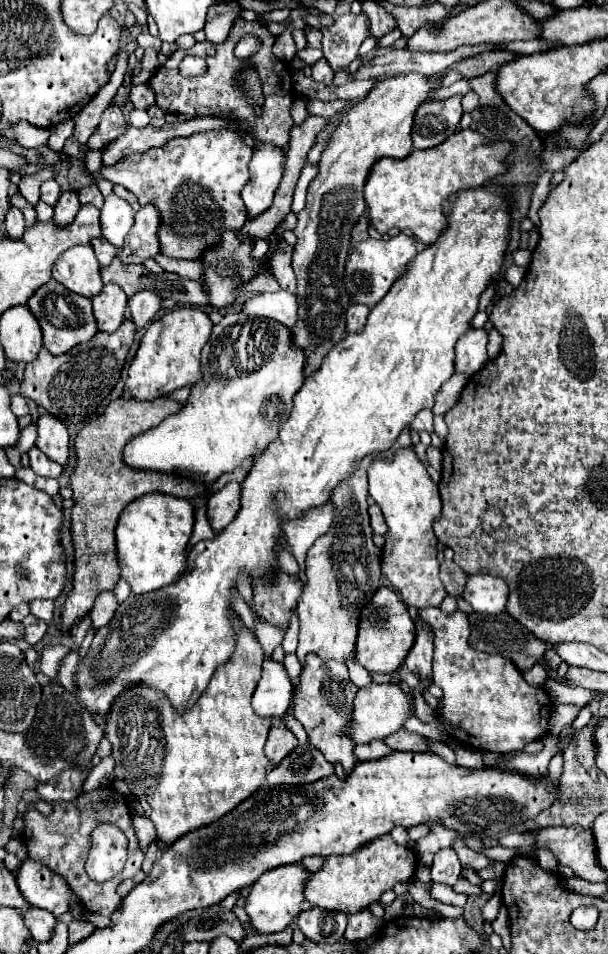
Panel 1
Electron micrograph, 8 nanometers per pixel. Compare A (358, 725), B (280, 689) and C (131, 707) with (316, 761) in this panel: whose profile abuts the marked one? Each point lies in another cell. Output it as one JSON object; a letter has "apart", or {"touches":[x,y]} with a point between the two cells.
{"A":"apart","B":"apart","C":{"touches":[266,775]}}

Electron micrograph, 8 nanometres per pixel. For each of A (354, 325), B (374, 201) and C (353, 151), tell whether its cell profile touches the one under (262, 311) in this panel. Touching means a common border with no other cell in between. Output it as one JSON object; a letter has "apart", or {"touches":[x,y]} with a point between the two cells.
{"A":"apart","B":"apart","C":{"touches":[297,311]}}

